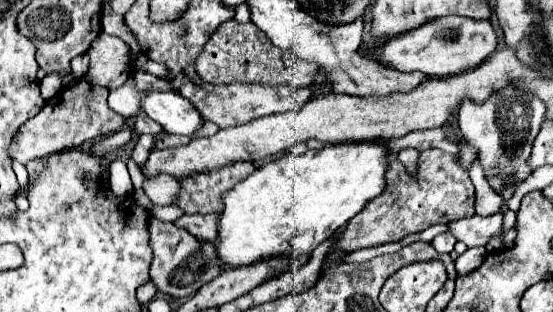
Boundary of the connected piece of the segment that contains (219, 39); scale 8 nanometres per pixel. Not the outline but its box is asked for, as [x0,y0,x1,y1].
[196,20,312,86]

